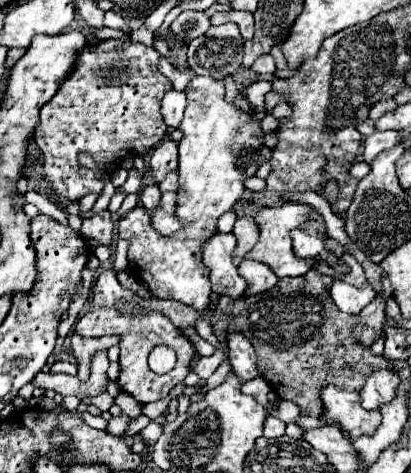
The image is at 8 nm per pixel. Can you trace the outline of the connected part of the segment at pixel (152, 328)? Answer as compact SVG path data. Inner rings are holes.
M100 307L92 313L86 313L82 319L78 319L76 323L76 333L82 337L102 337L102 335L122 335L120 341L120 375L118 375L118 385L122 387L124 393L128 393L130 397L134 397L138 403L146 405L158 399L164 399L168 395L168 391L172 387L176 387L180 381L184 381L184 377L188 375L188 367L192 357L196 355L192 343L182 337L178 333L178 329L160 313L150 313L150 315L118 315L116 309L108 309L108 307ZM156 345L168 345L174 347L178 361L174 371L158 375L154 371L150 371L148 367L148 353L156 347Z

